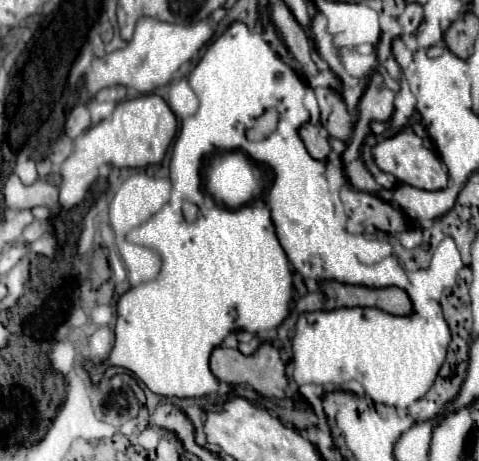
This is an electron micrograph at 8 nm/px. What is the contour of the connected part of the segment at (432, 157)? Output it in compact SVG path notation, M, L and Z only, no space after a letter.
M401 130L399 134L375 144L371 148L371 154L373 154L375 164L383 172L393 174L403 184L411 184L419 190L441 190L447 186L447 168L443 166L435 150L427 148L413 130Z

